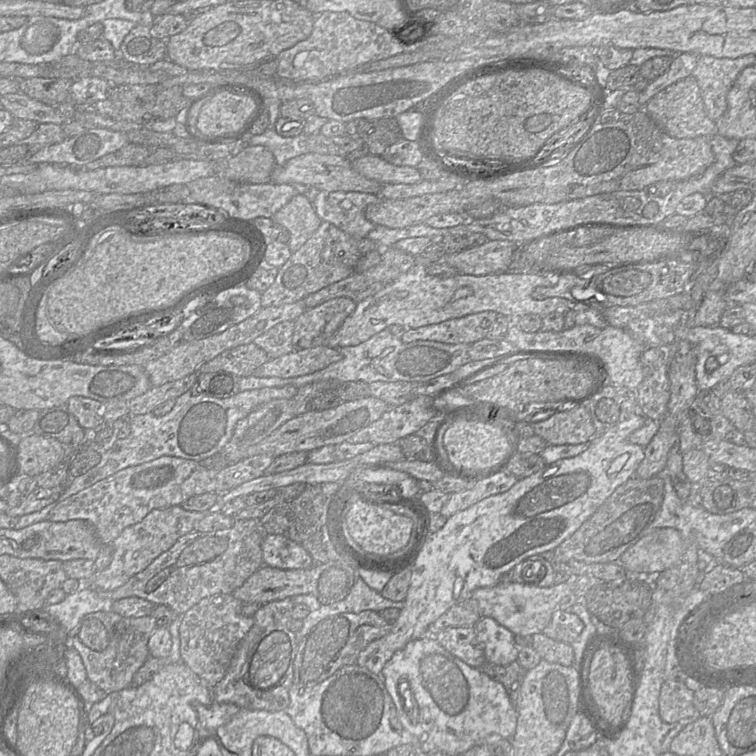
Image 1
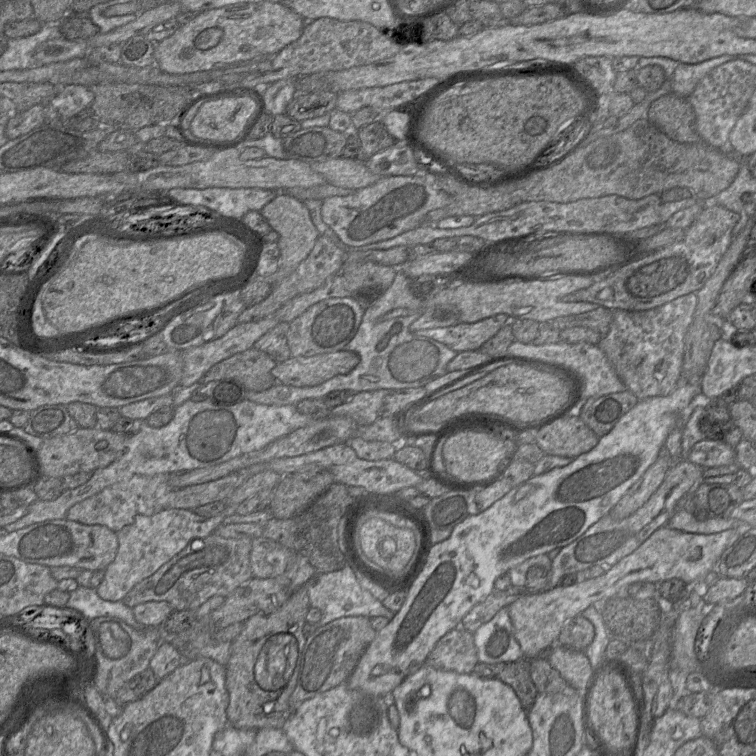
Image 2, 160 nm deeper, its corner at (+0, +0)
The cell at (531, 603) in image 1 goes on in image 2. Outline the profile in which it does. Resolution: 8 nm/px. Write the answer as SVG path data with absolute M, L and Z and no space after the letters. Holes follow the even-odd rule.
M667 525L658 528L631 554L609 568L604 574L593 579L586 579L583 582L570 586L556 586L552 589L539 593L531 593L518 598L507 608L511 623L514 629L514 636L523 652L524 658L534 659L544 656L547 659L547 651L557 642L558 636L568 620L581 615L591 605L600 605L617 594L625 592L627 587L635 582L652 582L660 584L663 581L673 578L681 579L686 585L704 580L707 573L717 571L723 552L739 538L739 531L728 529L715 534L695 534L672 529Z

